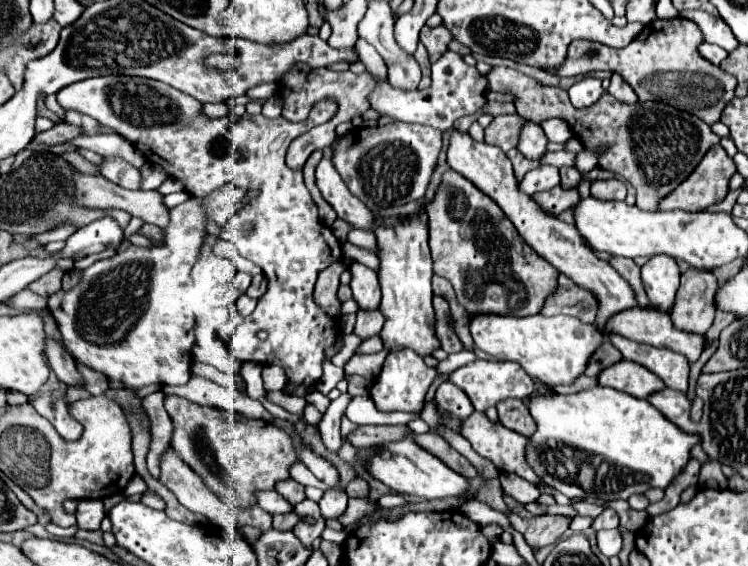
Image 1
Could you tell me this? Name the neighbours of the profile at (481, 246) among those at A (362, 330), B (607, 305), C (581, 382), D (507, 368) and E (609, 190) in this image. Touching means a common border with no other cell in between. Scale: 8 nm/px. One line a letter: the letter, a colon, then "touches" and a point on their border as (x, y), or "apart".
A: apart
B: touches (508, 218)
C: apart
D: apart
E: apart

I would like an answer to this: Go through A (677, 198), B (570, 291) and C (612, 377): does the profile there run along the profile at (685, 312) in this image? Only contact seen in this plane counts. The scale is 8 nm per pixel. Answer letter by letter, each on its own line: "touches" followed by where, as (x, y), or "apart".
A: apart
B: apart
C: apart

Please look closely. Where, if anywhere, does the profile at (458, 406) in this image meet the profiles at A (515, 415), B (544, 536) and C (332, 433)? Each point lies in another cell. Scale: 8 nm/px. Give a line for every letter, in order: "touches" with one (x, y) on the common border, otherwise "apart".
A: apart
B: apart
C: apart

